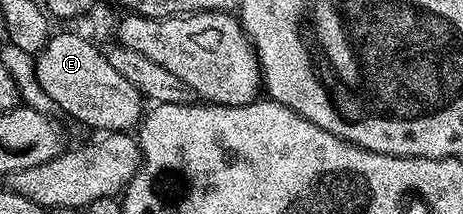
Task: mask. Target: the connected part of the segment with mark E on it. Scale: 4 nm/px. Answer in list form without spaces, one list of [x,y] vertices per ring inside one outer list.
[[[66,29],[51,34],[34,61],[40,89],[52,97],[55,108],[71,115],[86,127],[95,127],[98,133],[133,132],[141,124],[144,114],[142,94],[112,65],[108,65],[106,52],[97,42],[74,34]]]

